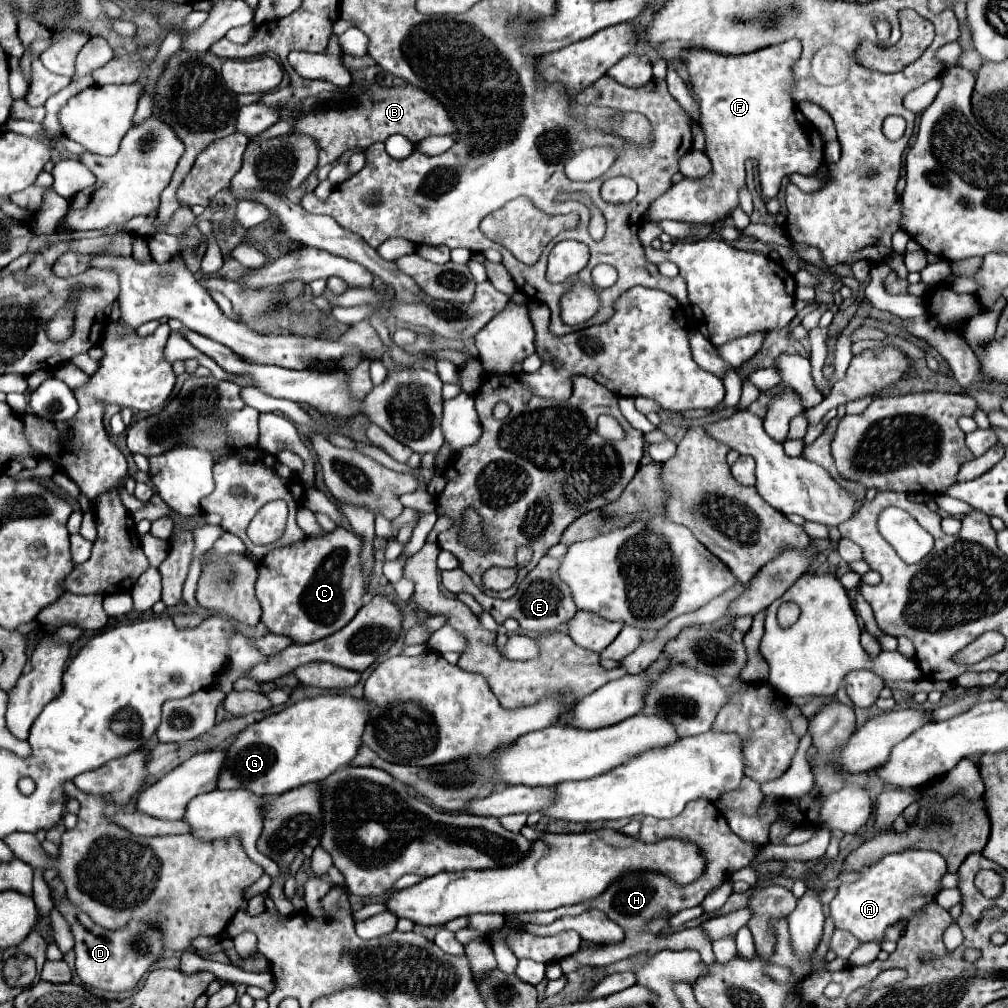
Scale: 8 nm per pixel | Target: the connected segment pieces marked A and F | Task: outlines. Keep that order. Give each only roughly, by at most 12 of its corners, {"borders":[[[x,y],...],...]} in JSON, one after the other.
{"borders":[[[933,850],[889,854],[831,900],[835,926],[861,942],[937,896]],[[795,38],[751,54],[683,52],[713,170],[673,184],[650,221],[717,226],[743,164],[766,199],[821,168],[789,88]]]}

